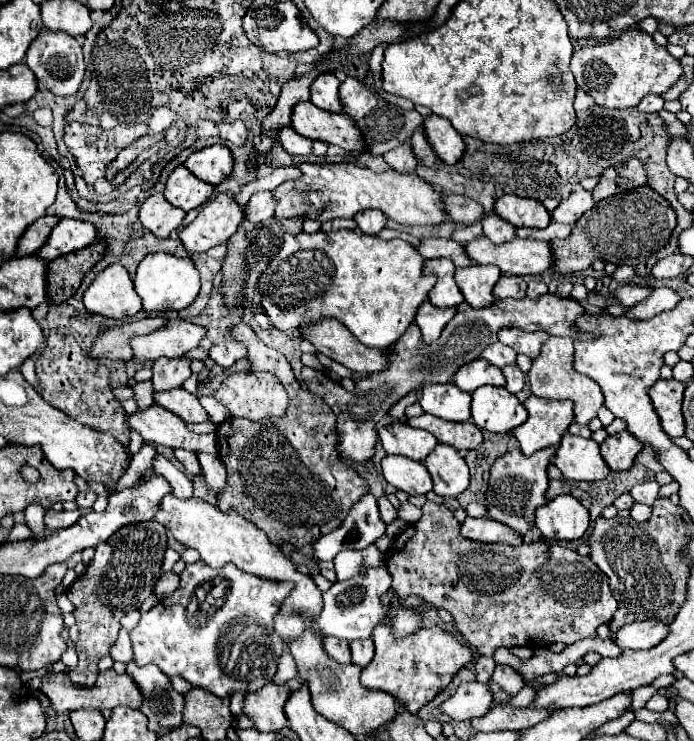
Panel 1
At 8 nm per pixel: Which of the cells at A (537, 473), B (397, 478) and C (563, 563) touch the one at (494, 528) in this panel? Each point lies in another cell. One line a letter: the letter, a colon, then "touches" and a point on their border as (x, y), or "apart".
A: touches (505, 525)
B: apart
C: touches (483, 542)

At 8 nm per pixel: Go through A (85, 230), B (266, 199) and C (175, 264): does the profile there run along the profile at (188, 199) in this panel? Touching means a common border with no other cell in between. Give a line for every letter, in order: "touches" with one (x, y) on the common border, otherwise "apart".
A: apart
B: apart
C: apart

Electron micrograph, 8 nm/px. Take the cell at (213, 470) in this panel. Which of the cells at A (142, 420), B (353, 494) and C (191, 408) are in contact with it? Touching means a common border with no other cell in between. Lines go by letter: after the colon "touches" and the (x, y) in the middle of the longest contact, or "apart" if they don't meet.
A: touches (207, 452)
B: touches (225, 471)
C: apart

